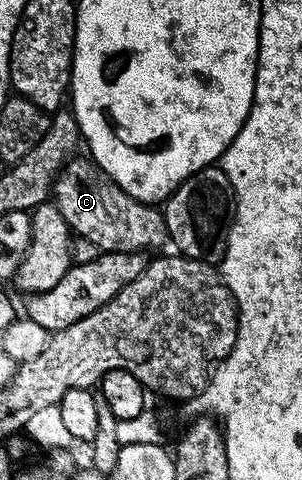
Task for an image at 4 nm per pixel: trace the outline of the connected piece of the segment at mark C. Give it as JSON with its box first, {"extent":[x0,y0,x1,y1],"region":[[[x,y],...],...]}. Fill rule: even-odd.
{"extent":[52,156,167,252],"region":[[[75,156],[54,181],[52,201],[79,238],[92,240],[102,252],[150,252],[153,246],[167,241],[166,219],[157,205],[141,202],[110,181],[89,156]]]}

